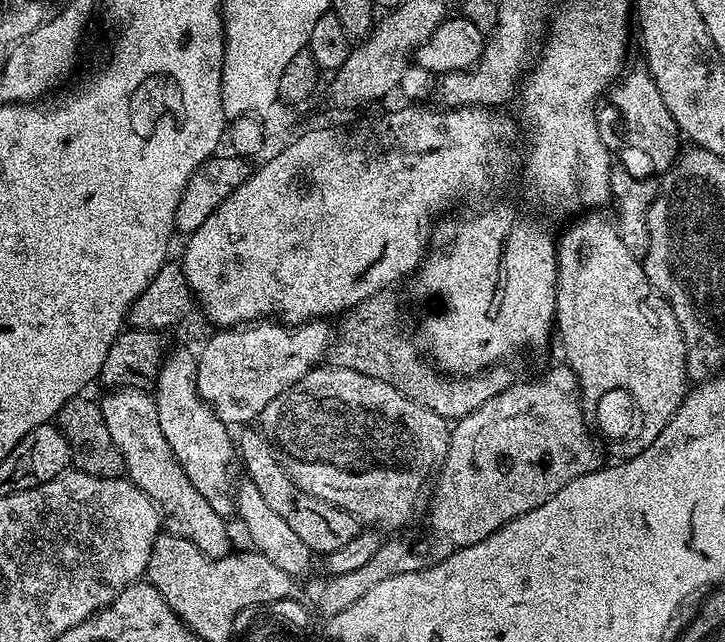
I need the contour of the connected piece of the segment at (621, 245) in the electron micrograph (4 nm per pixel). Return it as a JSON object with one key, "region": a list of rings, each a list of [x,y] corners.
{"region":[[[588,214],[580,219],[584,218],[585,220],[578,221],[577,224],[574,225],[564,237],[559,237],[558,243],[556,245],[556,322],[554,328],[558,333],[558,340],[560,336],[561,346],[564,347],[564,356],[562,356],[563,363],[567,364],[569,368],[574,370],[577,380],[580,381],[580,404],[584,407],[585,417],[590,418],[591,423],[594,425],[595,431],[598,433],[598,436],[598,431],[600,431],[600,436],[605,440],[606,443],[624,444],[623,455],[625,457],[637,456],[638,454],[642,454],[642,450],[646,450],[646,446],[650,446],[650,442],[654,442],[654,438],[658,438],[658,434],[662,434],[662,430],[666,430],[666,422],[670,422],[670,418],[674,418],[674,414],[678,410],[678,406],[690,391],[690,381],[688,379],[688,371],[686,370],[686,346],[684,345],[684,339],[682,338],[682,330],[678,326],[678,318],[674,318],[674,314],[670,310],[668,303],[665,302],[663,298],[661,298],[661,296],[652,289],[650,282],[644,273],[643,263],[641,263],[641,261],[634,254],[630,254],[630,250],[626,250],[626,242],[622,242],[620,233],[616,231],[615,227],[613,227],[609,221],[607,224],[607,222],[600,217],[600,214]]]}

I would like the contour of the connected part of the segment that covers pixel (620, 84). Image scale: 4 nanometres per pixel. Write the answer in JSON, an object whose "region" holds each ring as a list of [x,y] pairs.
{"region":[[[643,68],[625,71],[620,79],[612,85],[610,97],[618,115],[624,119],[624,128],[636,148],[663,174],[676,161],[682,148],[682,137],[674,118],[670,118],[670,110],[666,110],[666,102],[662,102],[662,94],[658,94],[658,86],[654,78]]]}

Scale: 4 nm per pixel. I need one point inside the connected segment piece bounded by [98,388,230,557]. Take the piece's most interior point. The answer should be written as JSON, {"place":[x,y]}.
{"place":[130,414]}

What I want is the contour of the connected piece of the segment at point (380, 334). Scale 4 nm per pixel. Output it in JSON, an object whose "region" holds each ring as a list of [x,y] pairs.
{"region":[[[385,290],[383,292],[379,292],[378,294],[374,294],[370,298],[366,298],[362,302],[358,302],[358,306],[354,306],[353,308],[349,308],[347,312],[343,313],[339,317],[338,323],[340,325],[335,325],[334,328],[334,339],[329,343],[328,351],[326,353],[326,360],[331,367],[334,368],[345,368],[346,370],[354,370],[358,374],[366,374],[366,378],[378,378],[378,382],[387,382],[389,386],[394,386],[394,390],[398,390],[398,394],[406,394],[406,398],[410,398],[414,402],[418,402],[418,406],[426,406],[426,410],[434,410],[434,414],[438,414],[444,420],[449,422],[455,422],[460,420],[466,414],[470,414],[474,410],[478,410],[478,406],[482,406],[482,402],[486,402],[490,398],[494,398],[494,394],[502,394],[502,390],[506,390],[508,387],[512,385],[514,382],[514,376],[512,376],[512,372],[507,367],[509,366],[507,363],[501,362],[493,367],[486,368],[482,372],[477,372],[475,376],[471,378],[449,378],[445,373],[441,372],[439,368],[436,367],[435,363],[421,349],[418,347],[417,341],[415,339],[412,340],[410,337],[404,333],[404,324],[400,321],[400,300],[395,296],[395,291]]]}

